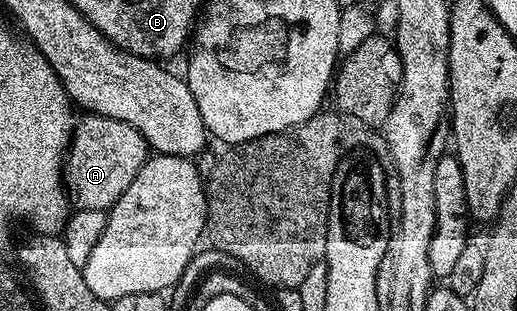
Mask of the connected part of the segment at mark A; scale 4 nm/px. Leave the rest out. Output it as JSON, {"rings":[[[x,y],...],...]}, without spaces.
{"rings":[[[86,112],[84,116],[73,126],[73,138],[69,141],[69,152],[63,162],[63,184],[76,208],[108,211],[119,195],[131,187],[131,179],[139,175],[139,167],[149,160],[151,150],[143,135],[139,135],[131,123],[98,113]]]}

